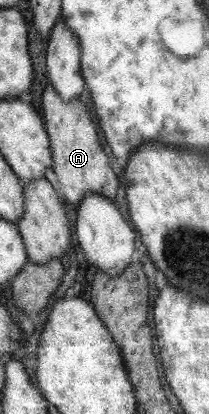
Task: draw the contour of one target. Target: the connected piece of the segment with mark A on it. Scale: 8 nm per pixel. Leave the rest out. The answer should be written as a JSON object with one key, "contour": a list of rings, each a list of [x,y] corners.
{"contour":[[[46,83],[41,96],[41,106],[45,120],[45,130],[48,131],[49,146],[52,150],[53,171],[61,186],[63,198],[69,202],[71,209],[77,208],[84,198],[85,192],[101,194],[103,198],[115,198],[115,172],[109,168],[109,160],[99,146],[99,136],[95,132],[95,124],[91,122],[88,112],[81,112],[79,96],[67,102],[61,100],[51,84]]]}

